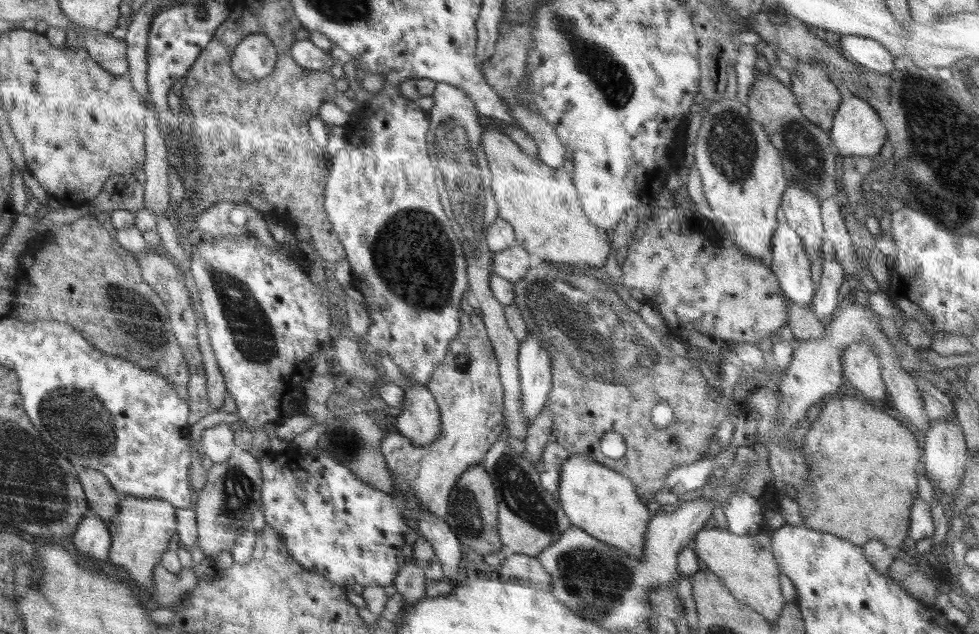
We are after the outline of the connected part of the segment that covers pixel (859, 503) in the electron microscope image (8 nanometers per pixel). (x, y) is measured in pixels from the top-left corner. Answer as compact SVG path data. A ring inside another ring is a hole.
M826 398L801 450L814 470L808 473L806 486L798 485L796 496L806 527L834 534L856 546L874 539L888 547L901 545L908 536L912 503L919 496L916 466L921 465L922 450L914 433L910 425L860 399Z

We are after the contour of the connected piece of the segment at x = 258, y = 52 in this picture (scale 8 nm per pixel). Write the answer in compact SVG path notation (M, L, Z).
M252 34L236 45L230 66L238 79L255 81L268 76L276 61L277 50L271 40L264 34Z

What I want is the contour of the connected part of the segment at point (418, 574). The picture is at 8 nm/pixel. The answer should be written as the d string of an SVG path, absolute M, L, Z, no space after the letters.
M411 561L400 569L398 576L394 579L394 586L398 594L402 594L406 608L418 604L425 596L425 574L424 568L420 568L415 561Z

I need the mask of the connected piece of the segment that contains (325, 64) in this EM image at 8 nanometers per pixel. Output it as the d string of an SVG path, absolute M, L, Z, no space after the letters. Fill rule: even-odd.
M310 39L300 40L292 44L290 56L296 64L313 71L314 73L329 72L337 64L332 55L315 45Z

